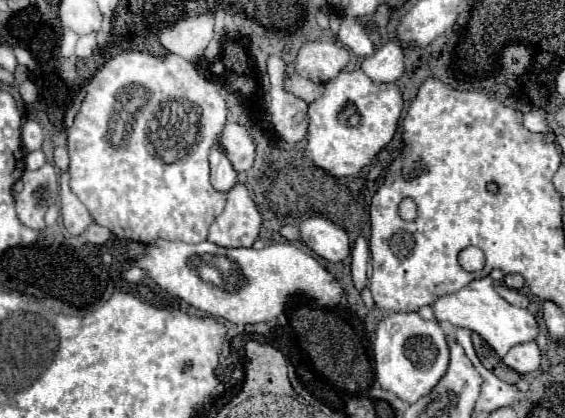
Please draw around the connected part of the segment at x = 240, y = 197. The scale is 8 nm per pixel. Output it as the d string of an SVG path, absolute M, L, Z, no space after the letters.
M237 183L227 193L227 205L209 229L207 241L221 247L251 247L259 235L261 215L245 185Z

